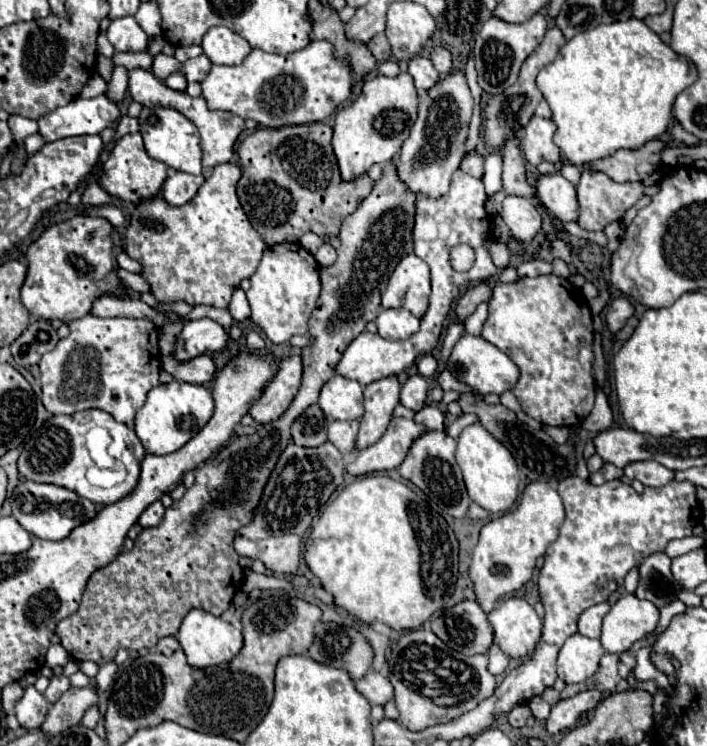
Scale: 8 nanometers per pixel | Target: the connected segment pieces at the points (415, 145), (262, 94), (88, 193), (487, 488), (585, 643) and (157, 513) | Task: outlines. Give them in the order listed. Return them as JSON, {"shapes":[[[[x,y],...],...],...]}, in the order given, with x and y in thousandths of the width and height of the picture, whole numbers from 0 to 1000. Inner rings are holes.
{"shapes":[[[[652,97],[635,99],[629,107],[618,110],[610,121],[601,123],[601,131],[593,137],[593,158],[559,209],[562,236],[584,260],[598,260],[618,268],[635,255],[638,233],[649,225],[658,209],[655,190],[663,174],[669,139],[672,137],[663,123],[658,99]]],[[[443,54],[412,72],[380,72],[361,64],[338,88],[301,88],[284,118],[301,147],[324,147],[375,172],[397,172],[465,158],[496,129],[499,91],[491,78],[471,75],[468,56]]],[[[132,244],[132,247],[126,247],[126,252],[117,257],[115,268],[117,268],[117,273],[134,273],[134,276],[143,276],[143,273],[160,271],[160,263],[154,263],[151,257],[146,257],[146,255],[140,252],[140,247]]],[[[666,568],[661,571],[649,590],[646,590],[646,603],[644,603],[644,614],[646,622],[655,633],[655,643],[663,660],[663,668],[678,676],[680,681],[686,681],[689,686],[717,686],[731,665],[734,665],[734,627],[728,614],[723,611],[723,606],[709,598],[709,592],[703,592],[689,576],[683,576],[683,571],[678,568]]],[[[810,850],[799,858],[788,882],[788,906],[799,917],[822,917],[842,906],[847,885],[856,869],[847,858],[827,855],[825,850]]],[[[222,670],[222,673],[216,673],[216,676],[197,692],[197,702],[199,702],[202,708],[219,708],[219,705],[228,702],[231,686],[233,686],[233,681],[231,681],[231,676]]]]}

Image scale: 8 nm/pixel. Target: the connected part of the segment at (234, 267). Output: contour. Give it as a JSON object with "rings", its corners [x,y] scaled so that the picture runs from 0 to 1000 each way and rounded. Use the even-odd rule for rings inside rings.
{"rings":[[[318,217],[298,228],[298,236],[287,244],[279,263],[262,276],[245,279],[236,276],[228,263],[219,263],[199,271],[191,279],[177,311],[177,338],[202,357],[199,370],[214,381],[214,394],[225,405],[262,402],[270,410],[293,408],[321,413],[330,389],[338,386],[344,373],[355,373],[364,362],[369,340],[378,330],[372,319],[364,314],[364,308],[358,308],[358,303],[349,295],[349,287],[338,273],[338,265],[332,260],[338,239],[341,223],[332,217]]]}

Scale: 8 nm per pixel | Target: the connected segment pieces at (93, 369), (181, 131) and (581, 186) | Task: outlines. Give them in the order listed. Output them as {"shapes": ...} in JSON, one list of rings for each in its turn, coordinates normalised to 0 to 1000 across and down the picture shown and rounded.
{"shapes":[[[[120,424],[103,429],[98,434],[98,450],[83,456],[83,461],[66,472],[58,485],[58,520],[61,520],[61,544],[72,555],[106,555],[112,550],[140,547],[154,552],[165,566],[180,568],[188,574],[188,558],[202,544],[208,525],[225,517],[225,496],[228,496],[228,477],[222,461],[222,437],[211,429],[194,426],[140,426],[140,424]]],[[[202,145],[197,153],[197,177],[205,188],[205,201],[214,212],[233,217],[245,228],[256,228],[264,233],[284,233],[284,193],[281,193],[281,177],[273,169],[270,161],[264,161],[259,153],[242,145]]],[[[825,225],[822,231],[822,241],[816,247],[816,268],[819,268],[819,292],[816,300],[825,308],[833,311],[844,311],[853,308],[859,300],[878,295],[881,287],[901,273],[901,268],[909,263],[909,244],[867,244],[859,233],[847,231],[847,228],[836,228],[836,225]]]]}

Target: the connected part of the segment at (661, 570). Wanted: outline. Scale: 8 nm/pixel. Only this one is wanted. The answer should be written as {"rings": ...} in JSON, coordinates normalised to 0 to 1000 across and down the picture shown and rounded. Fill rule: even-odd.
{"rings":[[[941,740],[918,743],[904,759],[907,775],[904,775],[904,786],[898,796],[904,802],[921,804],[929,815],[938,815],[941,810],[952,807],[963,786],[952,783],[946,759],[949,759],[949,748]]]}

